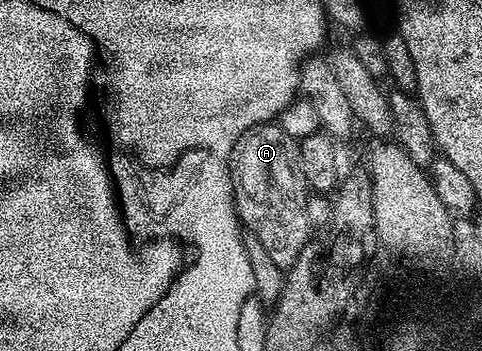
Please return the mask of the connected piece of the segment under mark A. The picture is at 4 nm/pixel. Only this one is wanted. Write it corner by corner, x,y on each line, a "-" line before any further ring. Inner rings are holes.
278,123
251,127
231,151
231,181
240,223
258,238
277,266
290,264
308,245
306,213
311,198
303,175
298,139

